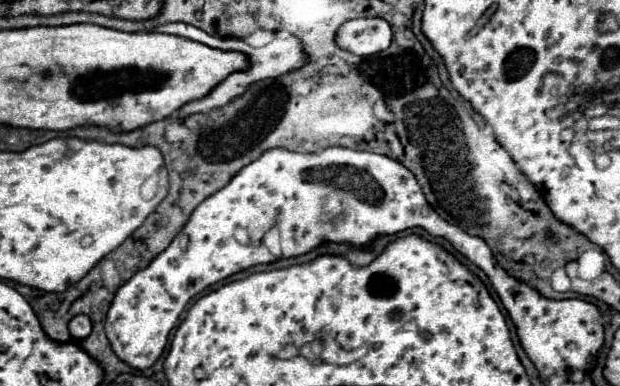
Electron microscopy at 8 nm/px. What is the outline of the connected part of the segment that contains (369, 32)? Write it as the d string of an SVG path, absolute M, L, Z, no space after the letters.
M382 17L352 19L340 27L336 43L354 55L380 53L392 43L392 27Z

